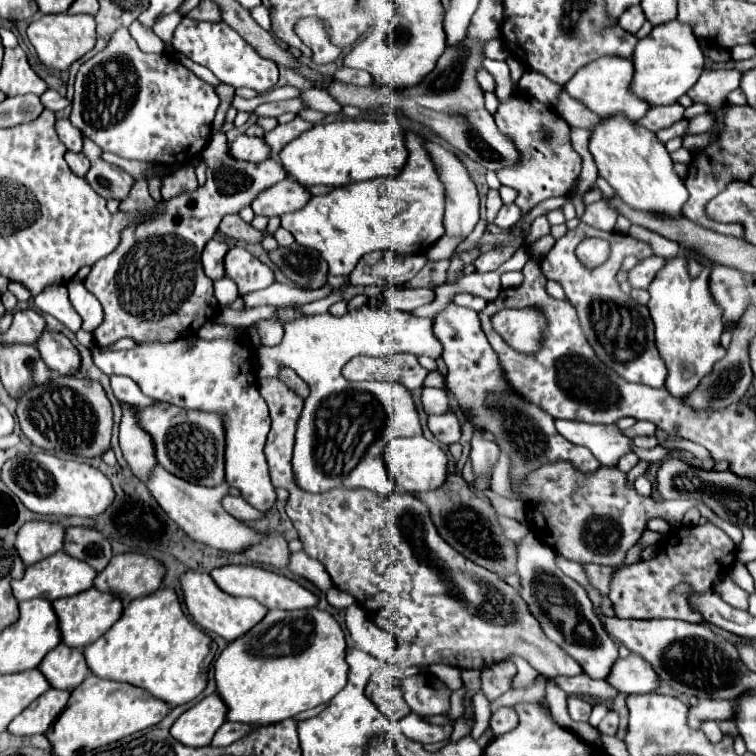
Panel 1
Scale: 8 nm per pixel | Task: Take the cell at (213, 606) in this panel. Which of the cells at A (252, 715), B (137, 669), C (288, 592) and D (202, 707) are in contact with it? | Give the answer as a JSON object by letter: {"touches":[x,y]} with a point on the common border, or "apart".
{"A":{"touches":[251,627]},"B":{"touches":[200,627]},"C":{"touches":[234,595]},"D":"apart"}

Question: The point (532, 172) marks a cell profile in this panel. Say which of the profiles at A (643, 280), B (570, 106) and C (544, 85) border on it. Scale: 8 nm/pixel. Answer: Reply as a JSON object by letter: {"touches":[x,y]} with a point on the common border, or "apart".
{"A":"apart","B":{"touches":[562,117]},"C":{"touches":[535,99]}}

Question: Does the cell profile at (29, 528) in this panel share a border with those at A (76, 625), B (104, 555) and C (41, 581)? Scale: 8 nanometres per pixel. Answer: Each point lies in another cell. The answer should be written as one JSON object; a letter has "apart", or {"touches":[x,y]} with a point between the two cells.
{"A":"apart","B":{"touches":[63,539]},"C":{"touches":[43,558]}}

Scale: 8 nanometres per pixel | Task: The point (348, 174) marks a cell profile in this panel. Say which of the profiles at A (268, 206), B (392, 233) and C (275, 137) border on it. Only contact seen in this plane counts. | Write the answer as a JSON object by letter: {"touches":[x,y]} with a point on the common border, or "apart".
{"A":{"touches":[295,181]},"B":{"touches":[384,176]},"C":{"touches":[291,140]}}

